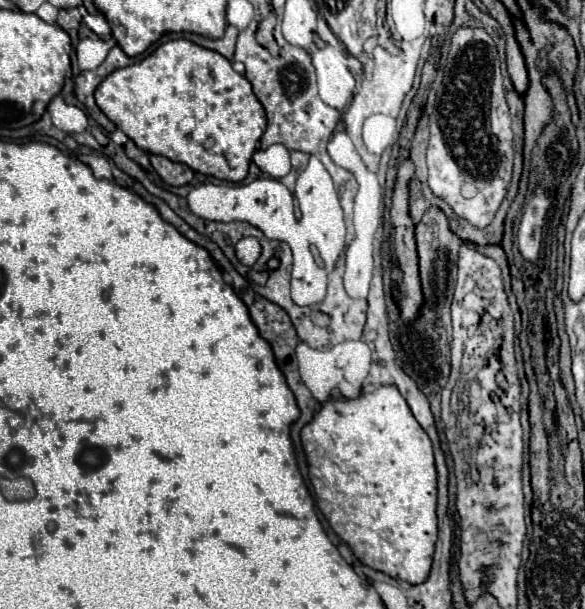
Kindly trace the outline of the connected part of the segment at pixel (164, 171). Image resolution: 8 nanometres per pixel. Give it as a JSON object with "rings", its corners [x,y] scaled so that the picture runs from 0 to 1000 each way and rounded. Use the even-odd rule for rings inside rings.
{"rings":[[[258,253],[255,256],[258,263],[258,273],[265,276],[265,282],[292,305],[313,305],[313,302],[323,302],[333,289],[333,282],[326,276],[320,276],[316,269],[303,269],[303,266],[292,266],[289,259],[282,256],[272,256],[272,253]]]}

